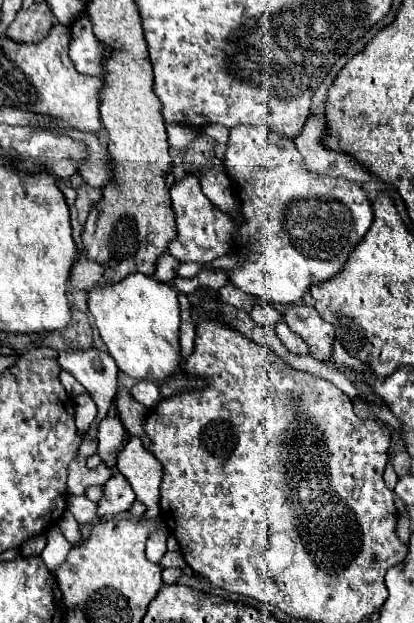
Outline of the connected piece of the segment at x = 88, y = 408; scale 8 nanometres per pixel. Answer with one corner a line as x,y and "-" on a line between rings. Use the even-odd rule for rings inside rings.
88,392
76,396
76,426
78,426
80,434
88,432
94,418
96,418
96,404
94,404
92,396

